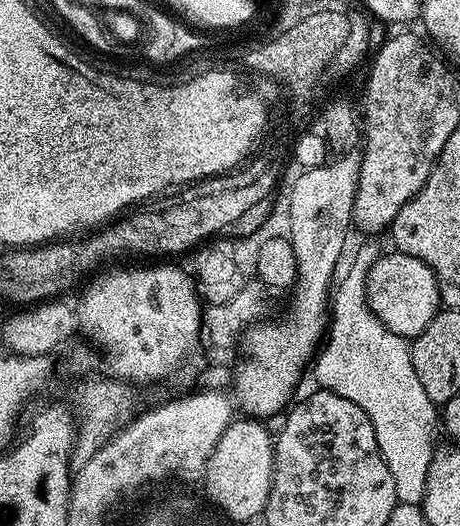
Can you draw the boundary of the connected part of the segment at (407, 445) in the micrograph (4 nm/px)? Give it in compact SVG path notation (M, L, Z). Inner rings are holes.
M375 241L366 242L357 250L348 272L333 287L327 333L314 360L314 376L321 389L342 396L365 410L372 420L377 446L396 480L399 502L421 505L436 449L434 434L438 432L438 408L412 368L407 339L384 328L367 304L367 276L380 256L380 249L372 243Z

